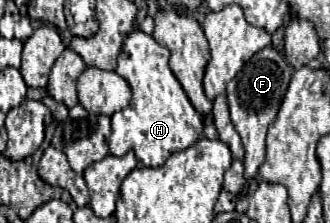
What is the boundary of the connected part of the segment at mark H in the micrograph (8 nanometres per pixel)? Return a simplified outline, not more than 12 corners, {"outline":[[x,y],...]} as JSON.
{"outline":[[141,29],[115,73],[133,97],[111,117],[111,155],[145,167],[191,147],[201,115]]}

